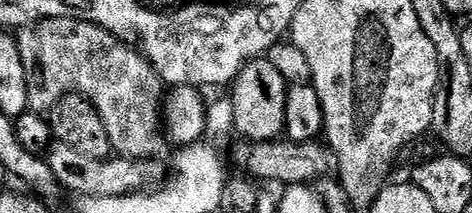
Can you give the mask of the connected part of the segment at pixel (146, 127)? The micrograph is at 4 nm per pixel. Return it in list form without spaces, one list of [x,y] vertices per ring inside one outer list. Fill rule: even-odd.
[[[72,16],[37,20],[18,29],[17,39],[21,50],[21,66],[25,66],[27,107],[30,111],[50,113],[62,96],[78,94],[90,100],[97,114],[101,114],[101,122],[109,133],[111,147],[118,155],[127,159],[152,159],[159,154],[159,146],[161,142],[163,144],[161,105],[164,101],[165,85],[142,51],[120,40],[109,30],[84,20],[75,20]]]

